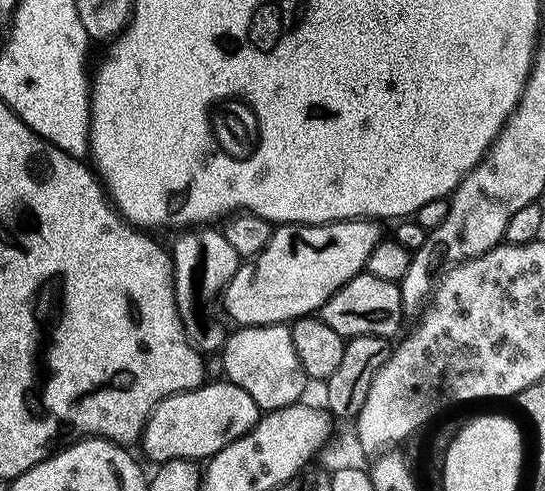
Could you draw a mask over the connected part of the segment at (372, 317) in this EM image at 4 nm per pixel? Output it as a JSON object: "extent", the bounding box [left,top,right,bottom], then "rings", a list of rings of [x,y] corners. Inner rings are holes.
{"extent":[318,271,406,338],"rings":[[[363,271],[354,275],[341,289],[334,291],[318,310],[318,315],[344,338],[350,337],[387,337],[394,335],[400,329],[400,324],[406,320],[400,286],[390,279],[378,279],[378,275],[370,275]]]}

